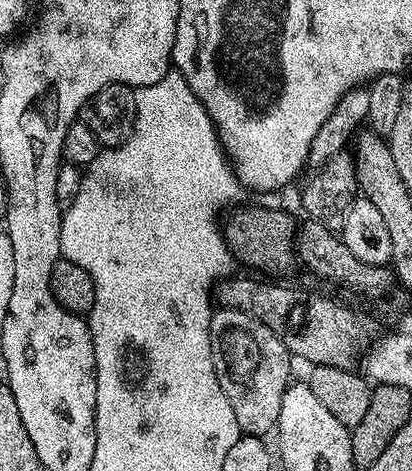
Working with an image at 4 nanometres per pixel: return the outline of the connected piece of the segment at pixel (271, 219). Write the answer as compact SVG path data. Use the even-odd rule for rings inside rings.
M247 206L244 210L232 209L227 222L222 223L223 238L236 259L247 266L256 266L267 276L283 276L291 265L296 265L295 231L297 218L283 210L270 210L267 206Z

